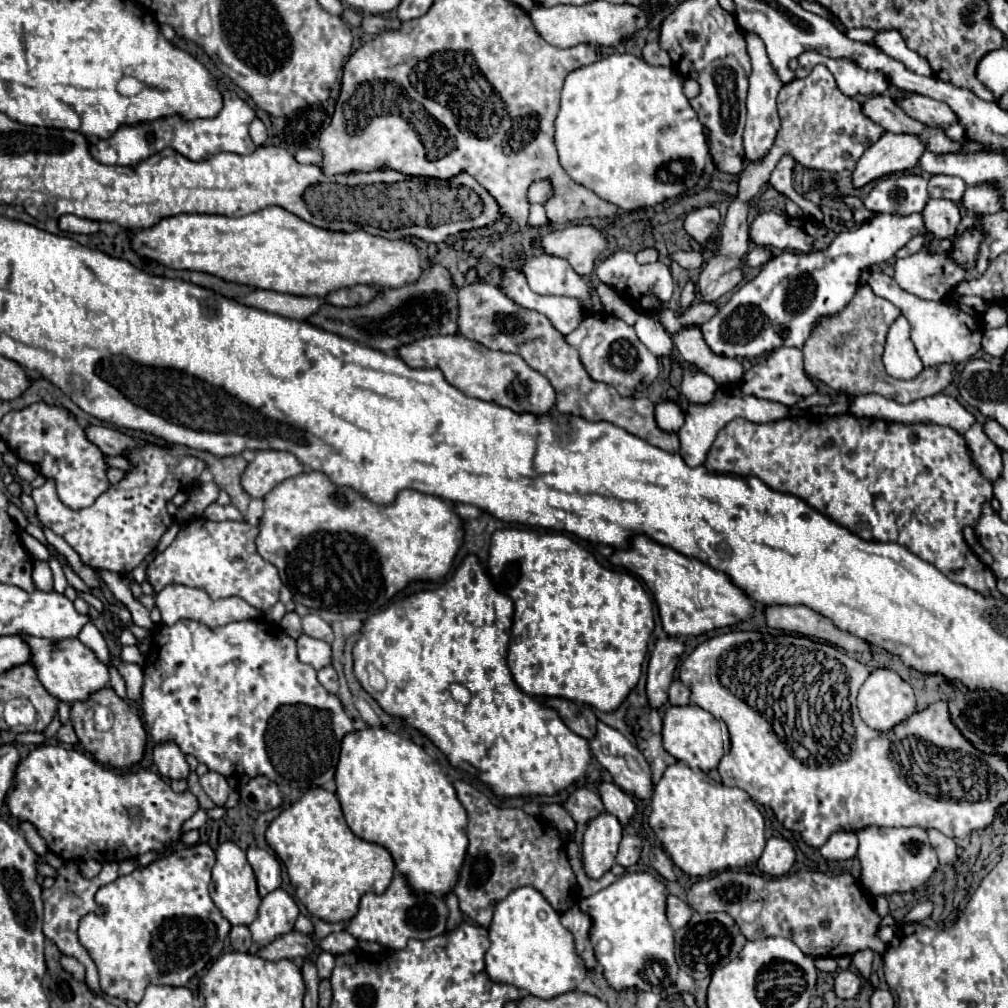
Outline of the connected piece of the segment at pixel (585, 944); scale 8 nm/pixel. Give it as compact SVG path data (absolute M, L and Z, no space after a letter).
M574 905L574 907L568 909L566 913L562 913L560 919L562 919L562 925L572 933L578 955L584 959L586 967L594 971L594 969L598 967L598 963L596 963L596 959L594 959L594 951L592 951L592 945L590 945L590 939L588 939L590 917L586 917L586 913L582 913L582 911L578 909L578 905Z

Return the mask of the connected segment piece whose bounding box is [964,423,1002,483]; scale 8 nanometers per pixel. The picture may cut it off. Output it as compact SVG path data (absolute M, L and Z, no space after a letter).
M974 423L966 431L964 439L966 439L968 451L972 455L976 469L980 471L980 475L986 477L990 483L994 483L998 479L998 475L1002 473L1002 453L1000 453L1000 449L988 439L982 423Z

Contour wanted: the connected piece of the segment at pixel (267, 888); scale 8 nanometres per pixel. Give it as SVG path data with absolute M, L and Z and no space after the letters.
M258 847L248 849L248 863L252 865L252 869L256 873L260 897L264 897L266 893L270 893L270 891L274 891L282 885L280 863L270 851L264 851L264 849L258 849Z

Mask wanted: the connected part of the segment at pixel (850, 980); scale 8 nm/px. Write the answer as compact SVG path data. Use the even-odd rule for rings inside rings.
M844 969L844 971L838 971L836 975L836 981L834 981L834 993L840 997L840 999L852 999L860 993L862 989L862 977L850 969Z

